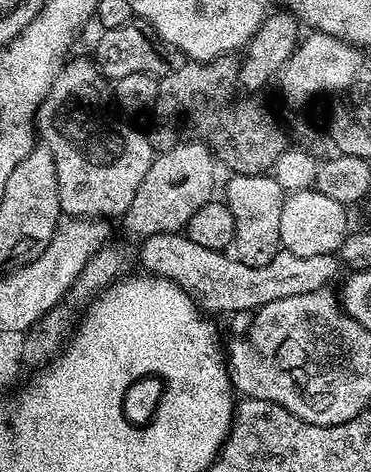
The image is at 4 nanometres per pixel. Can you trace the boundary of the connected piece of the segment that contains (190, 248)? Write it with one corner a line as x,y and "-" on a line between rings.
184,232
153,234
144,238
142,245
145,246
141,249
141,261
149,268
146,270
183,287
206,314
256,311
267,303
275,303
275,299
287,299
287,295
307,295
307,291
332,286
339,270
339,261
334,255
303,258
286,251
277,253
266,265
248,265
236,256
228,257
228,252
199,247

